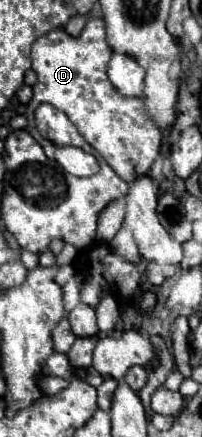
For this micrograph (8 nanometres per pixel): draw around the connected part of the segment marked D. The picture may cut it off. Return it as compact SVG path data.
M89 17L79 37L71 37L63 29L39 37L31 49L37 83L33 85L33 101L29 109L35 109L39 103L51 103L67 113L85 141L113 167L121 179L129 183L137 175L147 173L151 163L157 159L161 131L147 119L147 111L139 97L127 99L113 89L107 79L107 63L111 55L113 49L105 41L103 19Z

